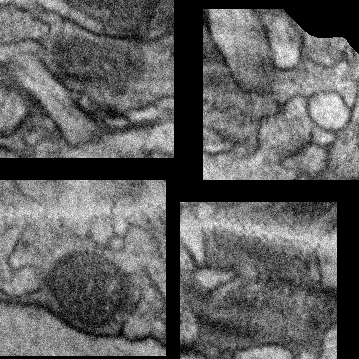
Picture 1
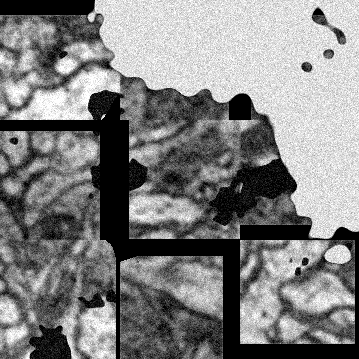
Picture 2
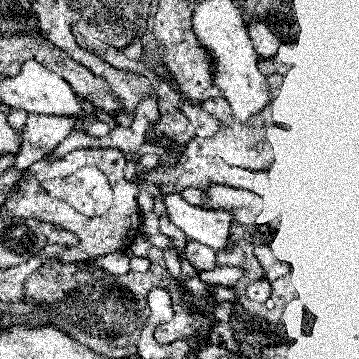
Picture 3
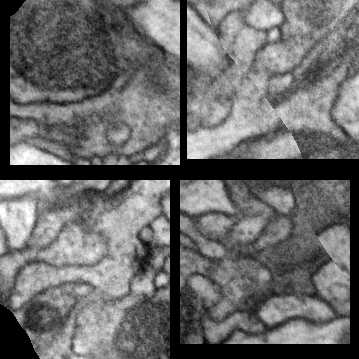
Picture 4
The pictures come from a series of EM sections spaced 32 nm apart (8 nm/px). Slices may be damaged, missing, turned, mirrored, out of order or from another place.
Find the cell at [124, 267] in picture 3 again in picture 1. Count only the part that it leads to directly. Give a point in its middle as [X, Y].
[103, 232]

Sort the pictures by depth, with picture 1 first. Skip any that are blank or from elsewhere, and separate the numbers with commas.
1, 2, 4, 3

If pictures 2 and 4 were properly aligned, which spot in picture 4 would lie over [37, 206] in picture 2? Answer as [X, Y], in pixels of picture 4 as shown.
[24, 292]

